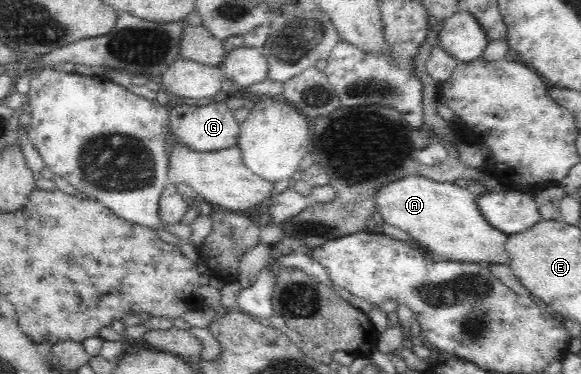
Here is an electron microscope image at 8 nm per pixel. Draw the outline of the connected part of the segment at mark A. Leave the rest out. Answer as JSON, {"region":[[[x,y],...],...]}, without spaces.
{"region":[[[406,175],[379,186],[374,193],[374,203],[384,223],[408,233],[426,250],[438,252],[452,261],[478,264],[508,262],[506,242],[509,235],[488,224],[476,205],[474,194],[466,187],[455,183],[439,183],[422,175]]]}

